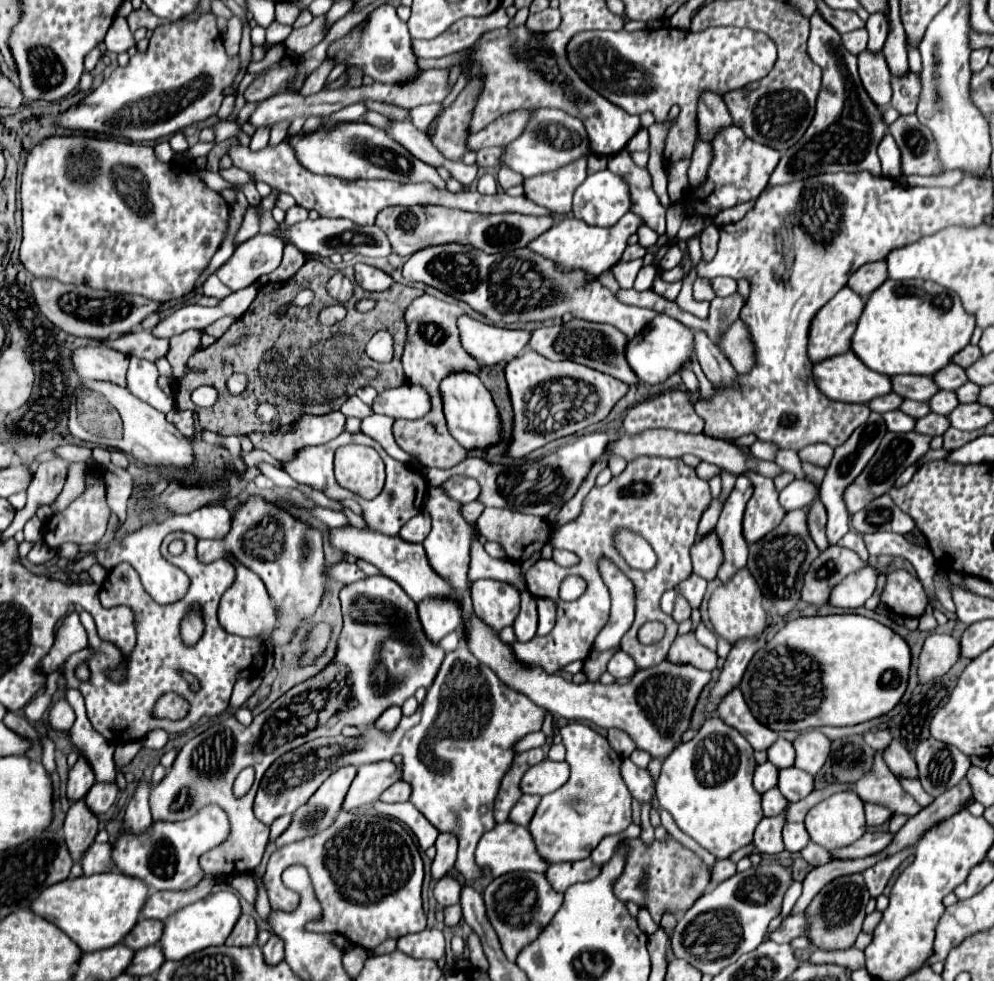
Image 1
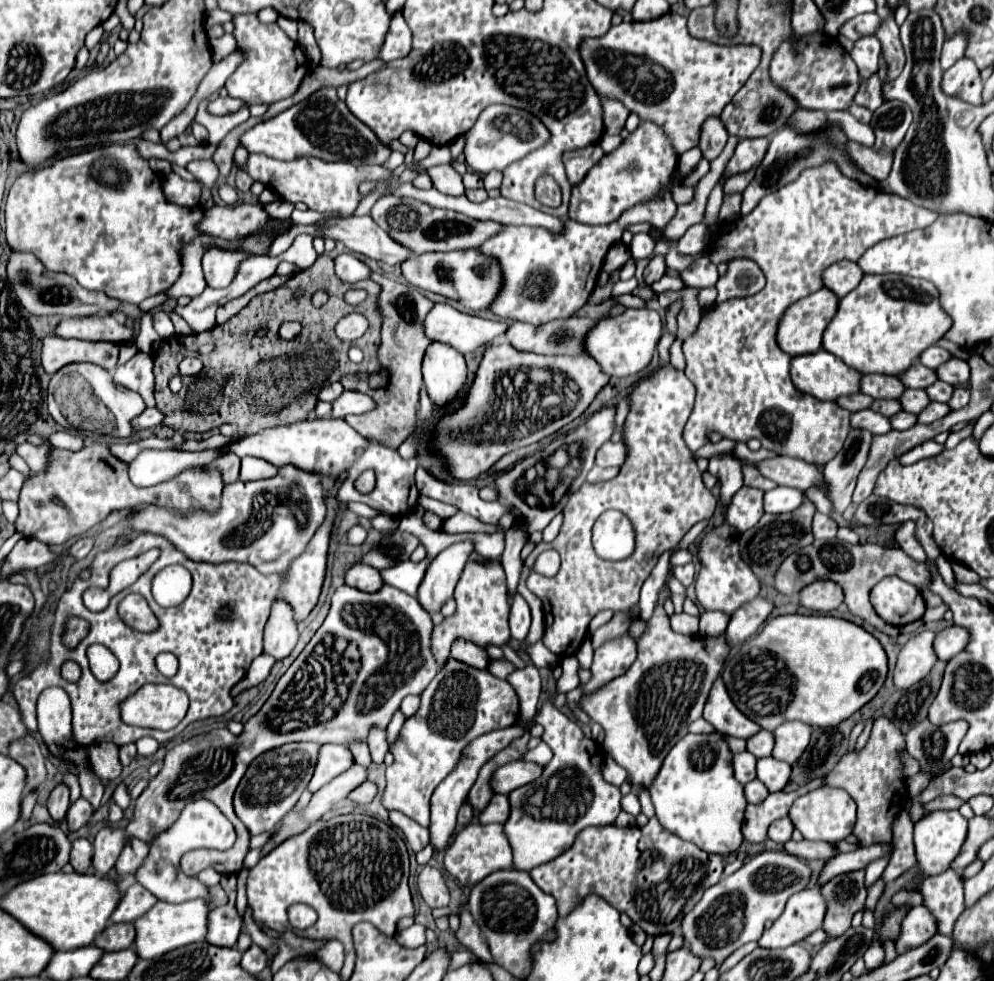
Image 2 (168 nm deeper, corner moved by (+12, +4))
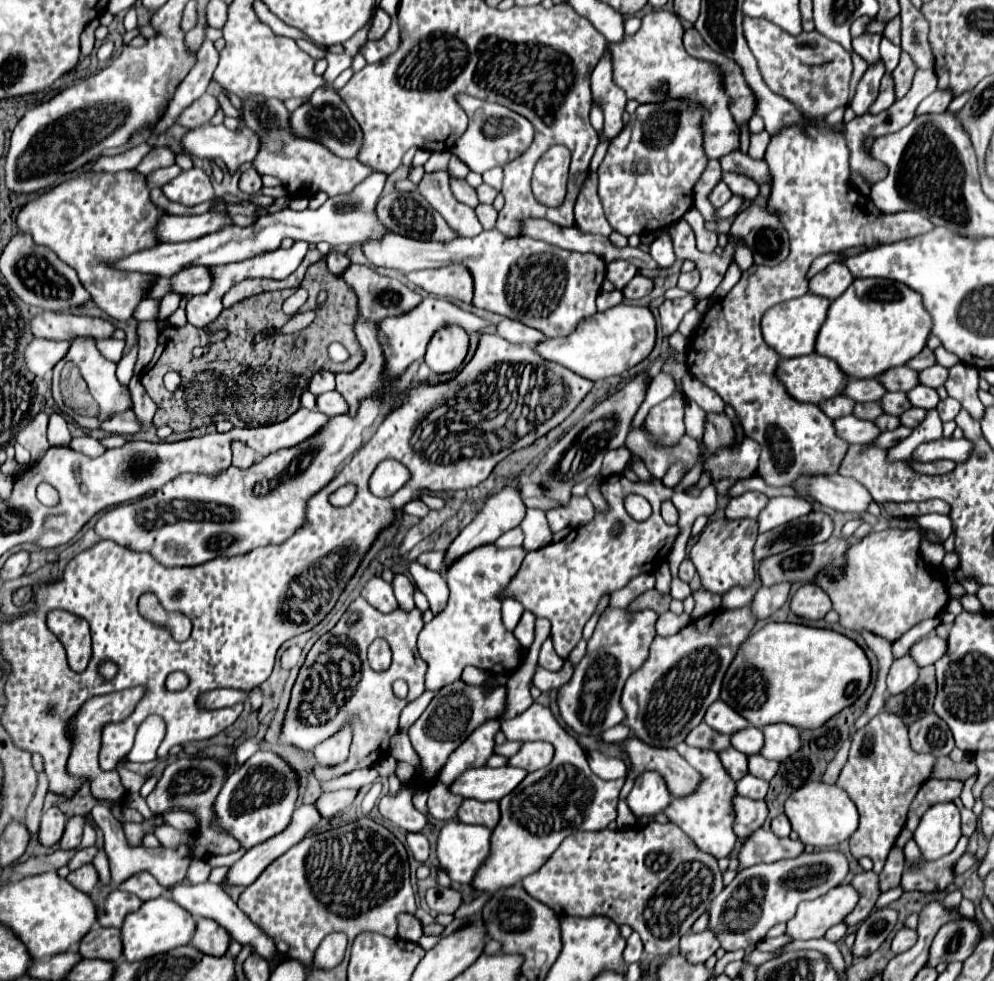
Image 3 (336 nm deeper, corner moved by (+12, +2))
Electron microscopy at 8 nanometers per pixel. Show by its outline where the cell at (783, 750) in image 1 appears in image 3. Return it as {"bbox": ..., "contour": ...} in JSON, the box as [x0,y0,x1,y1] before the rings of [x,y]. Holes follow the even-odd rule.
{"bbox":[731,727,763,755],"contour":[[[747,727],[741,733],[731,735],[731,745],[745,755],[759,753],[763,747],[763,733],[757,727]]]}

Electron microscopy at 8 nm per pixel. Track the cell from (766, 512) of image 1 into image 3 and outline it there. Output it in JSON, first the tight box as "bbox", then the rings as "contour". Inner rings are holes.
{"bbox":[725,491,767,519],"contour":[[[749,491],[749,493],[743,493],[741,497],[729,499],[725,515],[727,519],[743,519],[743,517],[757,519],[765,505],[767,505],[767,495],[759,491]]]}

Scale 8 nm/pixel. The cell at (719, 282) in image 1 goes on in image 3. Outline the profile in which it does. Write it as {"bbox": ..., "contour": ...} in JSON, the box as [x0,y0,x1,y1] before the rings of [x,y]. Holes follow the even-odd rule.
{"bbox":[677,271,699,291],"contour":[[[691,271],[691,273],[681,273],[679,275],[679,283],[677,287],[683,289],[683,291],[693,291],[699,283],[699,273],[697,271]]]}

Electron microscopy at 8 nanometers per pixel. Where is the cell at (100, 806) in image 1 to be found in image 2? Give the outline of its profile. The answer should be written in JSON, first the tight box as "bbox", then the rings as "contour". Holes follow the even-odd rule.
{"bbox":[67,799,93,831],"contour":[[[77,799],[75,803],[71,803],[67,811],[67,823],[71,831],[77,831],[79,827],[83,827],[91,819],[91,815],[93,815],[93,809],[85,799]]]}

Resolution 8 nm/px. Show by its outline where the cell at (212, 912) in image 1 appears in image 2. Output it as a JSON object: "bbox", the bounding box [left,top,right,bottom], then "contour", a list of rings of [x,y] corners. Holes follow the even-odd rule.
{"bbox":[133,899,211,959],"contour":[[[191,899],[187,903],[155,903],[141,919],[137,919],[133,925],[137,929],[135,937],[135,951],[141,959],[155,959],[159,955],[165,955],[167,951],[173,951],[175,947],[185,947],[187,943],[203,941],[207,935],[207,915],[211,911],[211,903],[207,899]]]}

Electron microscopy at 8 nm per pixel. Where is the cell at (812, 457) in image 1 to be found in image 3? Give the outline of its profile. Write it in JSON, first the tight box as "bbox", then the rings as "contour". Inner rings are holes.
{"bbox":[681,373,725,411],"contour":[[[685,373],[683,381],[681,381],[681,389],[685,391],[685,395],[689,399],[693,399],[699,407],[703,407],[705,411],[723,411],[725,405],[723,405],[723,399],[717,395],[717,391],[709,389],[707,385],[703,385],[699,379],[695,379],[691,373]]]}

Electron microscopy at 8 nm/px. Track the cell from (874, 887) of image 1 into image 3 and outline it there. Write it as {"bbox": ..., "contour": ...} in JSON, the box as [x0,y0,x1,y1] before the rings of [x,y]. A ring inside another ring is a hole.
{"bbox":[901,837,969,893],"contour":[[[961,837],[957,847],[953,849],[953,853],[943,857],[943,861],[927,861],[913,869],[905,867],[905,873],[901,879],[903,889],[917,889],[917,891],[925,891],[925,893],[935,893],[935,891],[947,889],[953,883],[953,863],[965,853],[967,843],[969,843],[969,839]]]}

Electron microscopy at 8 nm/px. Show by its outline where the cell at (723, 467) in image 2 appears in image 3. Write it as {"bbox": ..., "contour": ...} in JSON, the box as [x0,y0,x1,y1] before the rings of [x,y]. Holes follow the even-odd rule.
{"bbox":[703,413,735,451],"contour":[[[707,413],[705,433],[703,433],[703,441],[707,443],[707,447],[715,451],[719,445],[731,445],[733,439],[735,439],[735,431],[733,431],[733,423],[729,421],[727,415],[725,413]]]}

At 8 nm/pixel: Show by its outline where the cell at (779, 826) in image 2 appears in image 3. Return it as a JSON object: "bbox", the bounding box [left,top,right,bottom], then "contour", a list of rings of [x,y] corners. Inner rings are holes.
{"bbox":[771,815,791,837],"contour":[[[777,815],[773,821],[771,821],[771,831],[777,835],[777,837],[789,837],[791,833],[791,823],[785,815]]]}

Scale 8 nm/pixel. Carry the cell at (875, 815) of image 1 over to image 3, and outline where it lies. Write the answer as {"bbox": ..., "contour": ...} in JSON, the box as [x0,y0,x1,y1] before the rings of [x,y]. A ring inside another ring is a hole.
{"bbox":[839,713,935,873],"contour":[[[877,713],[863,729],[853,733],[847,763],[839,773],[839,787],[847,791],[859,811],[859,827],[851,835],[851,855],[869,857],[873,871],[881,873],[887,853],[907,821],[907,809],[919,787],[931,779],[935,757],[915,753],[909,745],[907,725],[895,713]]]}

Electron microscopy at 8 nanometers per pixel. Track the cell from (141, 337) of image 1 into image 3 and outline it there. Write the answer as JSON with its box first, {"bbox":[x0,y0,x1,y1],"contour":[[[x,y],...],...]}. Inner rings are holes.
{"bbox":[31,311,113,341],"contour":[[[41,311],[31,321],[31,333],[41,339],[71,341],[79,335],[107,339],[113,333],[113,325],[99,317],[81,317],[57,311]]]}

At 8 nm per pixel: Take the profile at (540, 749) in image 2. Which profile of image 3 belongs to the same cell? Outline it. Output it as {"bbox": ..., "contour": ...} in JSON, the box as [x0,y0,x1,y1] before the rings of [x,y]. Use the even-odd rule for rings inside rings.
{"bbox":[507,741,553,771],"contour":[[[543,741],[523,743],[521,749],[513,757],[507,759],[507,765],[521,767],[527,771],[535,771],[539,767],[549,765],[551,757],[553,757],[553,747],[549,743],[543,743]]]}

